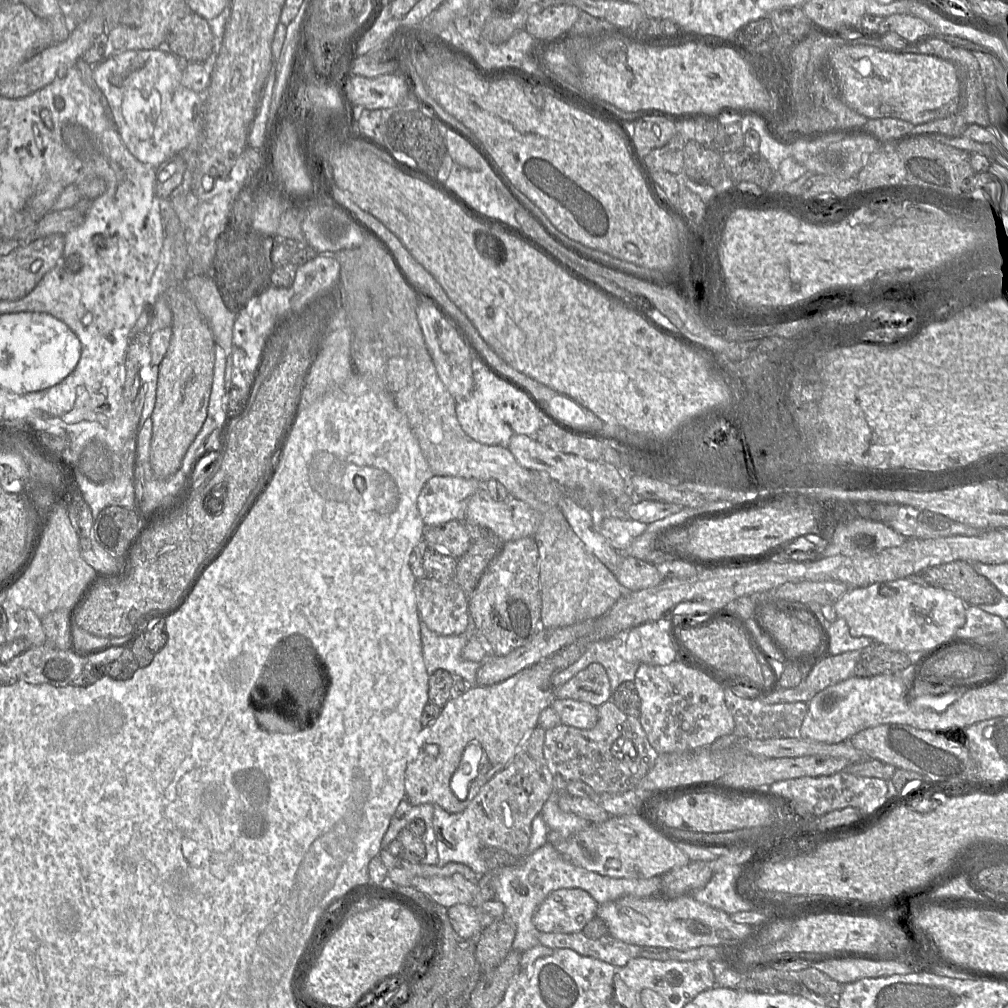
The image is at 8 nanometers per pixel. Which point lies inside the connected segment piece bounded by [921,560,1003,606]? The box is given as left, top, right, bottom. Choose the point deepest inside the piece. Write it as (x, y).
(959, 577)

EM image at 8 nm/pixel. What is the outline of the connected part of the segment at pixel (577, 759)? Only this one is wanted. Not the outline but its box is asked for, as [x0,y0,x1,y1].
[544,636,659,794]

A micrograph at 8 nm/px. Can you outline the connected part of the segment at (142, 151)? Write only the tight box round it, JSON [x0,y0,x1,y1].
[93,48,204,167]

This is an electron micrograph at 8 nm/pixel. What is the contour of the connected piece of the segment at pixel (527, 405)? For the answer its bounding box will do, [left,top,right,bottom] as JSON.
[456,355,552,446]

